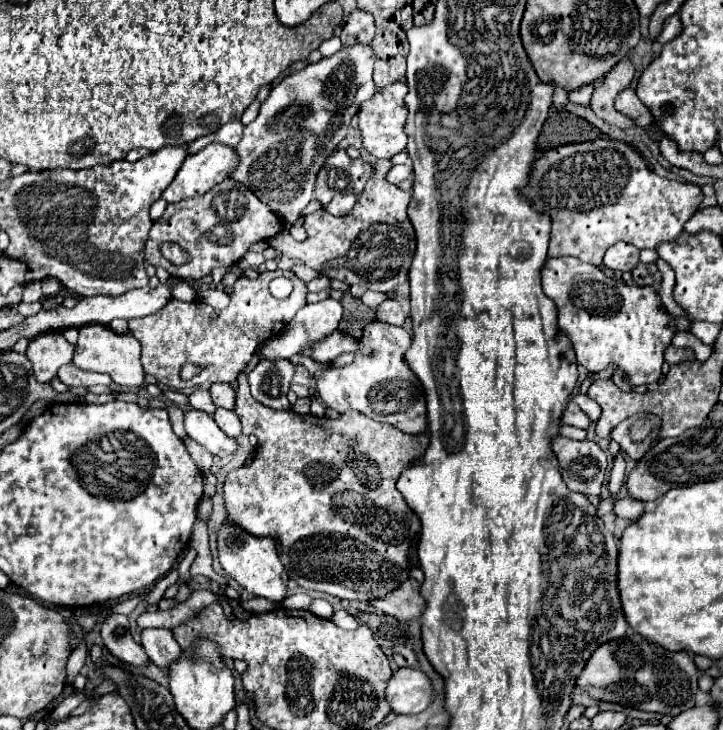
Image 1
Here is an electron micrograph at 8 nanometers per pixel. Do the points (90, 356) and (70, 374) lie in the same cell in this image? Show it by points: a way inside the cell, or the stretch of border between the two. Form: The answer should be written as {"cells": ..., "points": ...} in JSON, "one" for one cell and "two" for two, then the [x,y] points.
{"cells":"two","points":[[72,363],[75,364],[75,366],[78,366],[79,368],[91,372],[100,372],[108,374],[113,379],[113,383]]}

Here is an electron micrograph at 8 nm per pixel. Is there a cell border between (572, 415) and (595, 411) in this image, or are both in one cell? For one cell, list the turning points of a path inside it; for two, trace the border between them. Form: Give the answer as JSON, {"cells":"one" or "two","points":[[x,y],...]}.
{"cells":"two","points":[[573,396],[573,400],[575,400],[575,402],[579,405],[579,408],[581,408],[581,410],[584,412],[584,415],[588,416],[590,424]]}

